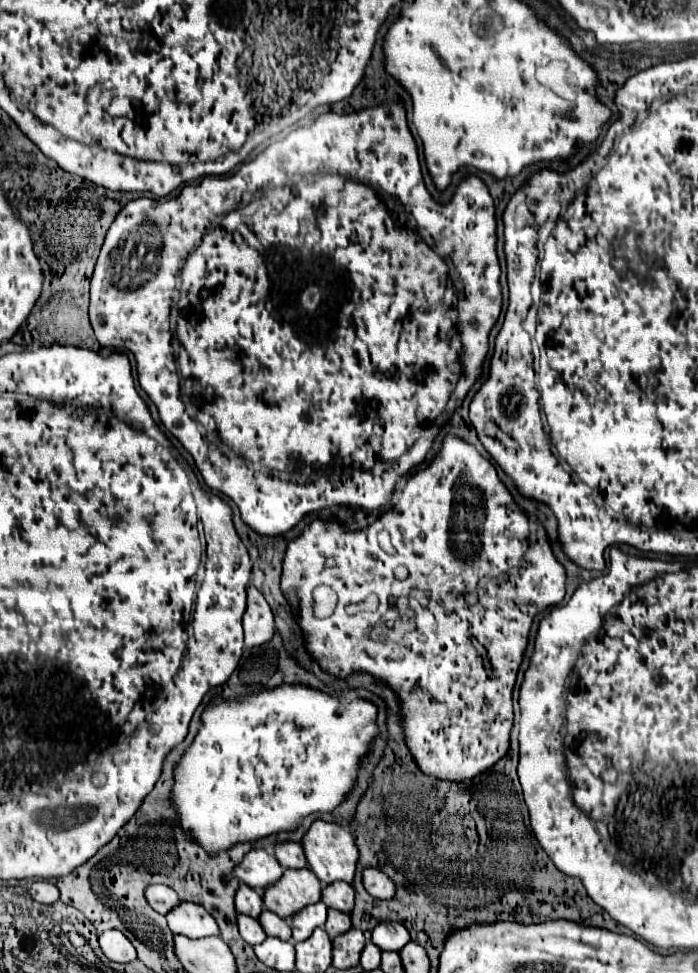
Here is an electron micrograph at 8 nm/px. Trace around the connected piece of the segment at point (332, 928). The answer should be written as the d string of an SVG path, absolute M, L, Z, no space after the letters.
M328 909L328 921L324 925L324 931L328 933L330 939L334 939L336 935L342 935L346 931L352 929L352 923L350 923L350 915L342 913L342 911L334 911L334 909Z

